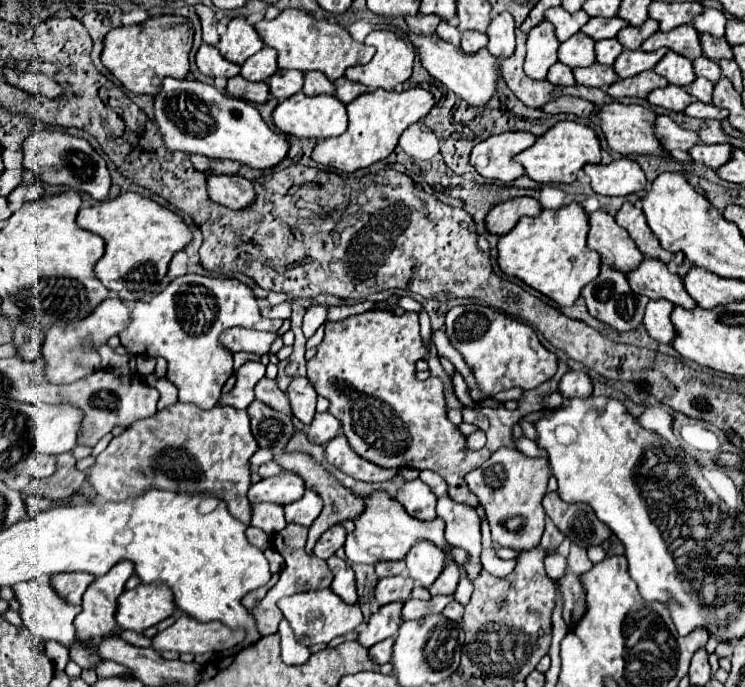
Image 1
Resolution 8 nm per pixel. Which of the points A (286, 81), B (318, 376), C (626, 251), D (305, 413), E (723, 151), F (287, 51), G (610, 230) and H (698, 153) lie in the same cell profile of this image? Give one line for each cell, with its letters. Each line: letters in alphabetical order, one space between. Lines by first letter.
A
B
C G
D
E H
F

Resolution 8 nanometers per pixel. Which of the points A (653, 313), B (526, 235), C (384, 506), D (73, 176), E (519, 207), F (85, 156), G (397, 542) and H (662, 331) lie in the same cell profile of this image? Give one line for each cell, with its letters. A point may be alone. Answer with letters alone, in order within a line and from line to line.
A H
B
C G
D F
E

